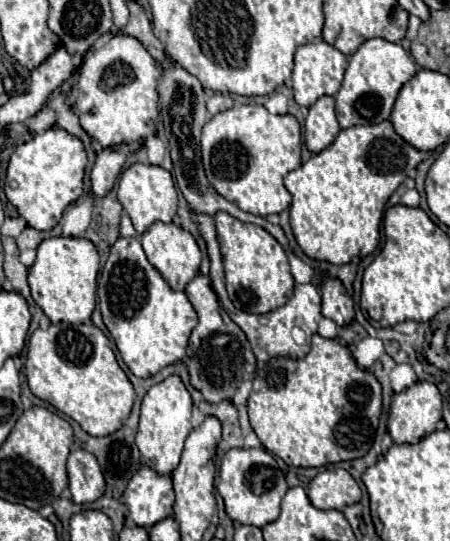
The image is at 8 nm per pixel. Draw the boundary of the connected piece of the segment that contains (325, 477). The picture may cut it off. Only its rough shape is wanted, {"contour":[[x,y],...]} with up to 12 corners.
{"contour":[[327,466],[309,482],[319,510],[343,510],[361,490],[347,470]]}

